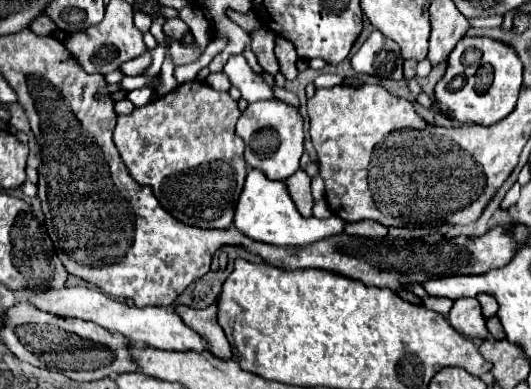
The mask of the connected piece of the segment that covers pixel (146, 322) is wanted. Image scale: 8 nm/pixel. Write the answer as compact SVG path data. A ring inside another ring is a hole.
M64 287L64 289L48 289L44 293L36 291L26 291L24 295L16 293L18 301L28 299L36 307L42 307L44 311L52 315L62 315L62 317L78 317L84 321L92 321L108 331L118 331L126 337L130 337L138 345L150 345L156 349L168 349L168 351L204 351L208 349L208 343L202 335L198 335L194 329L182 323L178 313L170 307L160 307L160 305L148 305L148 307L136 307L136 305L126 305L120 301L114 301L106 297L98 289L88 289L88 287Z

